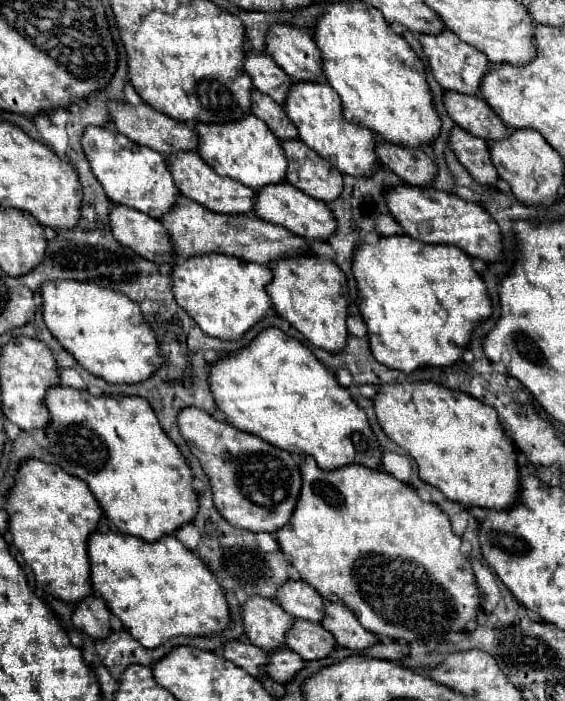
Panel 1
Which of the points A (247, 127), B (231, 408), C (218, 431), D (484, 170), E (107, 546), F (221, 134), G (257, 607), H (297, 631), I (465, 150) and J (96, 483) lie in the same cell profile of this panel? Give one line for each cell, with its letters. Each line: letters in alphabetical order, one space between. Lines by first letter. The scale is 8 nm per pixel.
A F
B
C
D I
E
G
H
J

